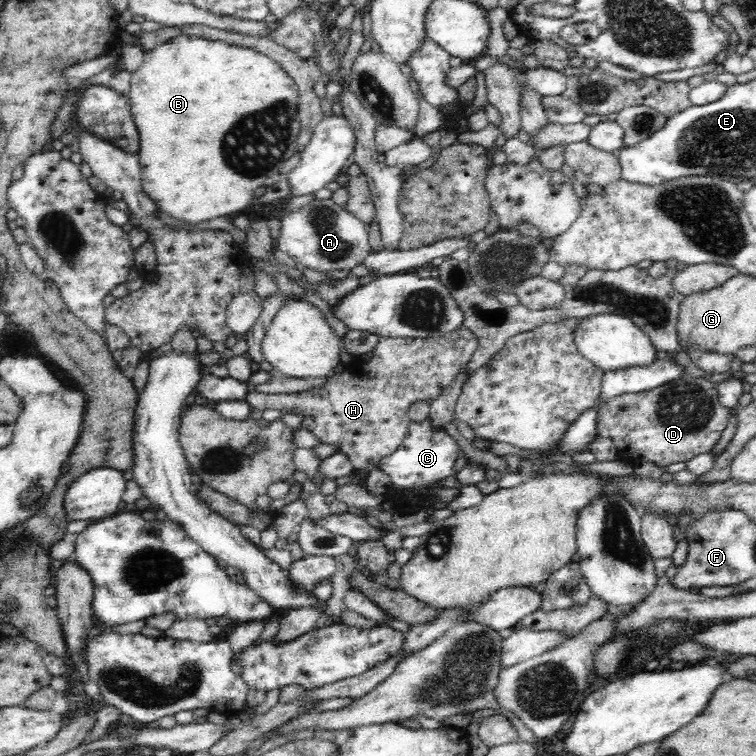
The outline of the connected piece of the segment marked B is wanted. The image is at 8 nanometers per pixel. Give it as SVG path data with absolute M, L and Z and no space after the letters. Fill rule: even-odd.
M178 35L175 36L173 39L170 39L168 42L164 44L157 44L156 48L152 48L145 52L142 64L136 69L136 72L132 73L131 76L131 83L130 83L130 90L126 94L127 101L129 102L129 107L132 112L132 117L134 120L135 125L137 126L139 132L139 149L136 156L139 157L140 166L141 166L141 179L142 179L142 190L143 194L146 194L147 198L150 198L151 202L154 202L155 206L158 208L162 208L166 214L170 214L170 216L174 216L174 218L180 218L180 220L186 220L186 222L204 222L204 220L210 220L210 218L218 218L218 216L225 216L231 217L236 216L240 211L244 210L246 206L252 206L250 204L250 200L254 198L254 191L256 188L260 188L260 186L270 186L283 176L280 173L280 168L282 168L282 164L288 160L293 154L296 153L296 146L298 146L298 134L300 132L301 126L300 121L297 118L298 115L298 101L299 101L299 94L297 85L294 82L292 76L289 75L281 67L277 61L272 60L269 56L262 54L251 48L236 46L234 44L228 44L227 42L222 42L219 40L206 40L206 37L196 37L196 36L182 36ZM280 114L282 114L282 118L286 120L286 122L278 122L278 118L280 118Z

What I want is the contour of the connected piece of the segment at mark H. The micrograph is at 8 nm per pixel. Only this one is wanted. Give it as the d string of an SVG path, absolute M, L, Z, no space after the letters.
M465 325L438 339L418 338L385 338L381 337L376 345L375 357L363 364L359 373L344 370L328 377L326 384L320 388L310 388L305 392L295 394L263 394L253 391L247 395L246 401L251 407L259 410L281 410L283 413L293 412L303 414L306 418L314 418L313 434L320 441L319 444L334 444L336 453L342 453L350 459L356 471L378 467L383 457L390 456L399 448L399 442L406 436L407 426L410 422L408 408L410 404L419 401L428 401L440 396L451 383L460 370L464 369L478 349L479 341Z

